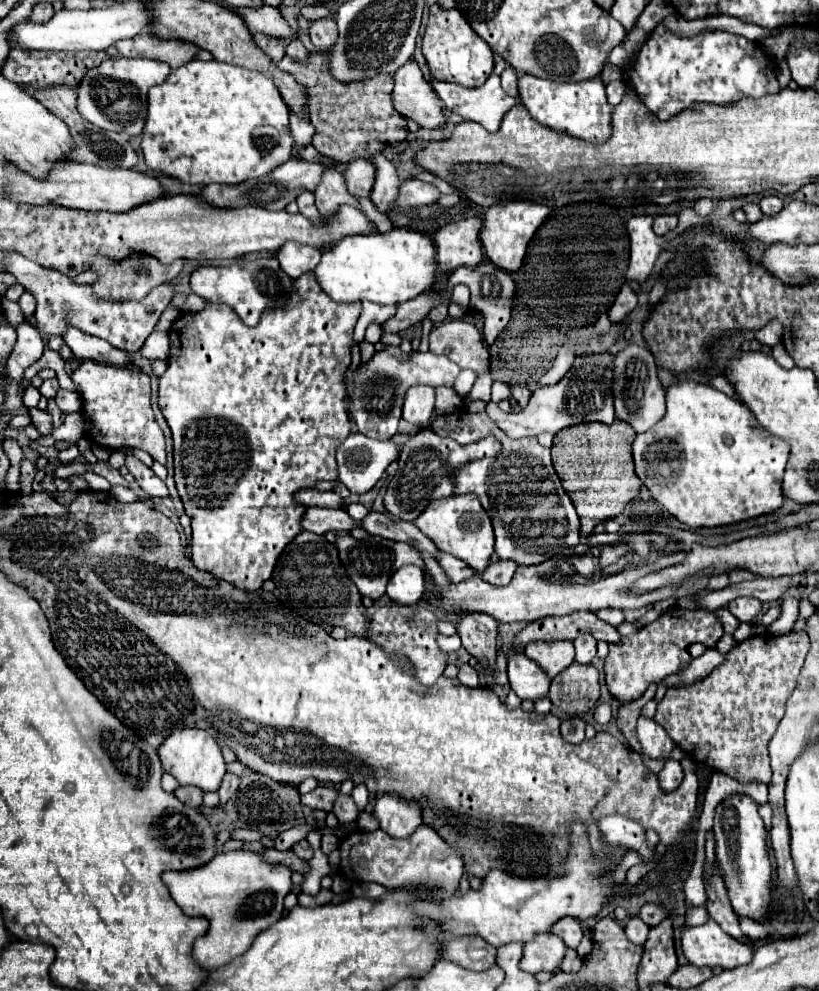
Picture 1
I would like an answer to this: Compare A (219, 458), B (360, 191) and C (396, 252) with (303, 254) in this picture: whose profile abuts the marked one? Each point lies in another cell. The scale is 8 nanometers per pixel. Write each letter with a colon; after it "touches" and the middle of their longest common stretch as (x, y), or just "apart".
A: touches (303, 273)
B: apart
C: touches (318, 262)

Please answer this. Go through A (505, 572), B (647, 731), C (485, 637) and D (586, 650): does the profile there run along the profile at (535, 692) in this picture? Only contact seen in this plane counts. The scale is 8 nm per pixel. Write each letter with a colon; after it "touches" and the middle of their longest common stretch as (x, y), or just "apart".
A: apart
B: apart
C: touches (508, 681)
D: apart

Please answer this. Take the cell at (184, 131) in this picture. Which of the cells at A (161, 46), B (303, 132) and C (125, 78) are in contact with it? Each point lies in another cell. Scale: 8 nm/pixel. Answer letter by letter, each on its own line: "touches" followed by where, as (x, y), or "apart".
A: touches (183, 63)
B: touches (290, 130)
C: touches (147, 100)

